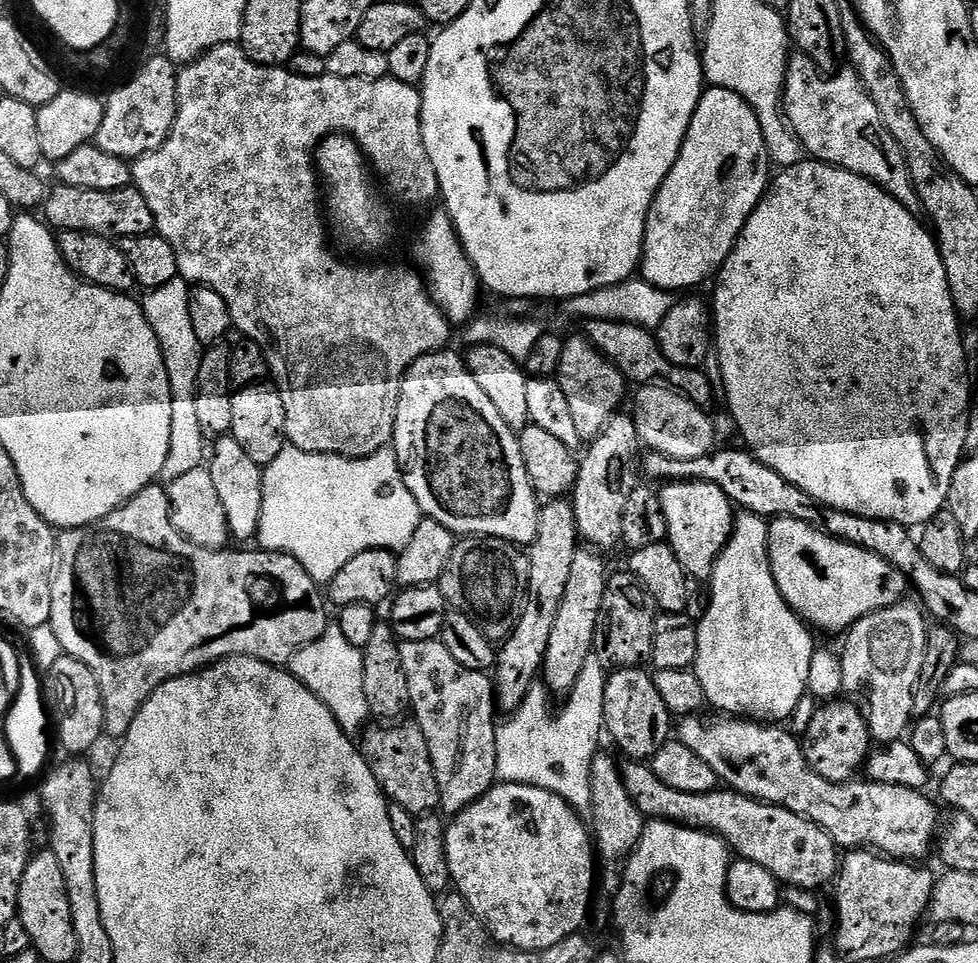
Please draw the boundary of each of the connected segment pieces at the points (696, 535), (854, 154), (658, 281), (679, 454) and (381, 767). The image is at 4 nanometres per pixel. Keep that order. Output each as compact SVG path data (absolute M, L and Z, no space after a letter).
M701 480L668 482L659 489L667 530L666 543L678 554L678 562L693 581L711 581L712 571L732 537L734 505L716 484Z
M793 55L784 76L782 101L788 127L811 159L858 174L889 192L906 210L919 213L920 199L898 142L886 130L886 122L882 122L882 114L878 114L878 106L874 106L874 98L870 98L859 75L847 71L825 74L809 56Z
M709 87L704 95L701 96L698 106L694 110L694 118L690 122L688 133L682 142L682 150L678 154L678 158L674 162L670 174L666 174L666 178L662 182L662 186L658 190L658 194L648 211L646 226L644 227L644 254L638 269L642 279L647 284L652 284L655 288L661 288L663 292L669 294L683 293L683 288L690 288L686 290L696 290L694 288L698 287L703 280L710 279L709 281L711 281L719 273L720 268L726 262L726 258L734 250L736 239L742 234L742 230L746 226L750 214L760 205L760 199L768 191L770 183L768 168L770 169L770 161L768 151L766 150L766 142L762 138L762 126L758 126L758 118L754 114L754 110L750 110L750 106L738 94L734 94L725 88Z
M659 383L646 384L639 389L636 396L636 412L634 419L640 435L640 443L645 449L661 452L670 458L702 458L707 452L713 451L712 424L708 421L709 413L699 408L693 400L688 400L671 386L661 386Z
M392 722L387 726L376 726L380 728L369 727L363 733L362 751L374 778L378 778L378 786L389 801L419 818L435 813L440 807L438 778L434 774L430 746L426 746L422 730L414 722L404 723Z

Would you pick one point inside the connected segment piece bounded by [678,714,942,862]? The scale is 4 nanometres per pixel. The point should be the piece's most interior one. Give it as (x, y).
(764, 762)

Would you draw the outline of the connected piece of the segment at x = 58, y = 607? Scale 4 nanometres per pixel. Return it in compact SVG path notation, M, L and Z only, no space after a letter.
M160 482L147 484L133 500L127 500L118 510L114 510L105 520L100 520L96 524L88 524L85 528L69 528L59 533L56 542L56 574L52 578L52 601L50 602L50 623L57 635L58 642L61 643L63 655L78 658L78 662L82 662L86 666L90 666L90 674L94 674L94 678L98 678L98 690L102 694L102 706L104 707L104 731L110 737L124 737L130 730L132 719L138 714L138 710L147 700L154 694L154 690L158 690L158 686L162 686L168 680L177 680L179 676L191 676L193 672L199 672L200 669L209 667L216 663L217 660L225 660L228 656L249 656L250 658L258 658L267 664L277 666L287 665L294 658L294 654L298 654L298 650L305 648L310 642L314 642L318 638L322 638L322 634L330 626L330 616L328 620L329 605L326 603L325 593L322 591L321 585L314 582L314 578L310 578L310 574L306 574L306 570L302 566L302 562L298 562L292 556L287 556L284 552L265 552L263 550L255 550L256 552L232 552L233 550L221 550L219 548L203 548L194 542L190 542L182 534L178 534L178 530L174 530L172 525L172 511L168 505L168 493L165 485Z

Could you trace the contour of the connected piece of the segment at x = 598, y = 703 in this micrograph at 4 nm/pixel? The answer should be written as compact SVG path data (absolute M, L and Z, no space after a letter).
M593 654L586 658L586 666L582 666L582 674L578 674L578 682L574 682L574 688L572 692L568 693L566 699L563 701L564 704L560 708L560 712L555 712L552 709L552 703L554 703L553 697L550 695L547 688L544 687L543 683L537 682L533 684L532 688L517 708L510 713L507 713L497 723L496 726L496 774L497 777L503 783L506 784L529 784L535 788L541 788L542 790L550 790L554 794L558 794L567 804L576 809L577 812L584 814L589 811L592 807L592 799L590 798L590 773L588 773L588 766L591 764L593 758L598 754L598 748L596 743L600 740L600 732L602 736L602 729L605 727L604 722L604 695L606 694L606 682L608 681L608 672L606 671L606 665L599 656Z

